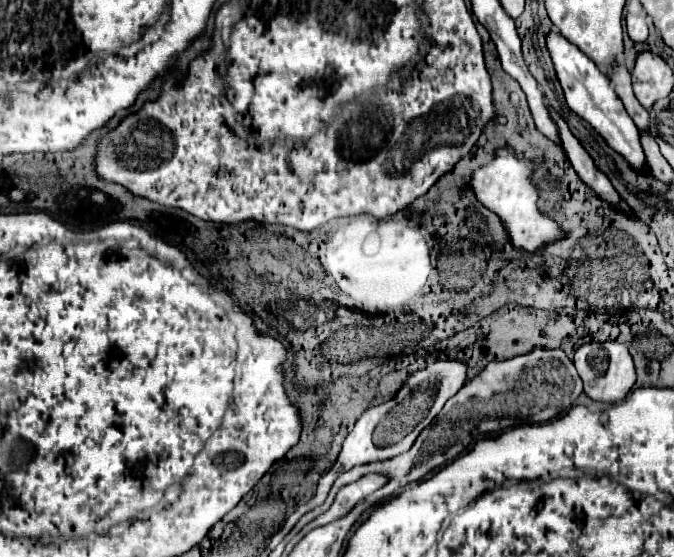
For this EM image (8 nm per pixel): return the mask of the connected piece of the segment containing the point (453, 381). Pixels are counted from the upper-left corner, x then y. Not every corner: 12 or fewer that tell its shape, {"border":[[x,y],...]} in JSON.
{"border":[[464,360],[412,372],[370,406],[316,496],[280,526],[286,536],[340,472],[406,452],[464,386]]}

